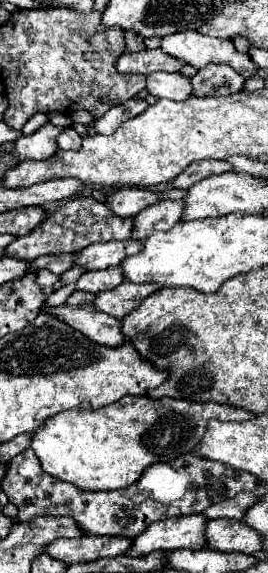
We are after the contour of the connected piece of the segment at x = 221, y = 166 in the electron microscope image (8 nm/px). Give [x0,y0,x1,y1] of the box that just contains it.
[173,161,231,189]

